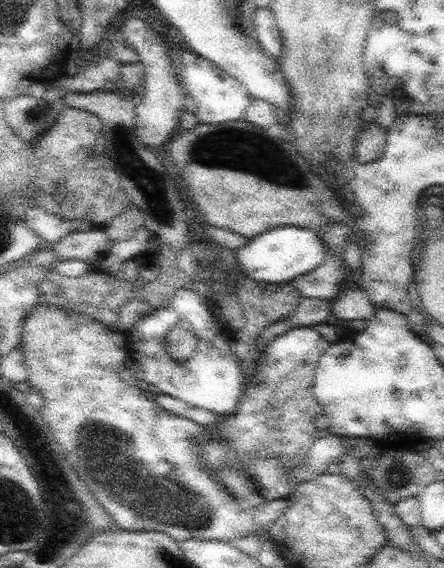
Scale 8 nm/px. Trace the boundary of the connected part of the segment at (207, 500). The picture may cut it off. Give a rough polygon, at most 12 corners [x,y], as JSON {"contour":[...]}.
{"contour":[[38,305],[39,412],[120,529],[237,542],[208,427],[122,379],[126,334]]}

